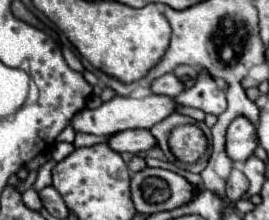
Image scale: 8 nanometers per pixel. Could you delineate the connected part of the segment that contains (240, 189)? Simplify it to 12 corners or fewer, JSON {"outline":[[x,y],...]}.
{"outline":[[234,168],[226,180],[228,200],[240,200],[246,194],[248,180]]}

